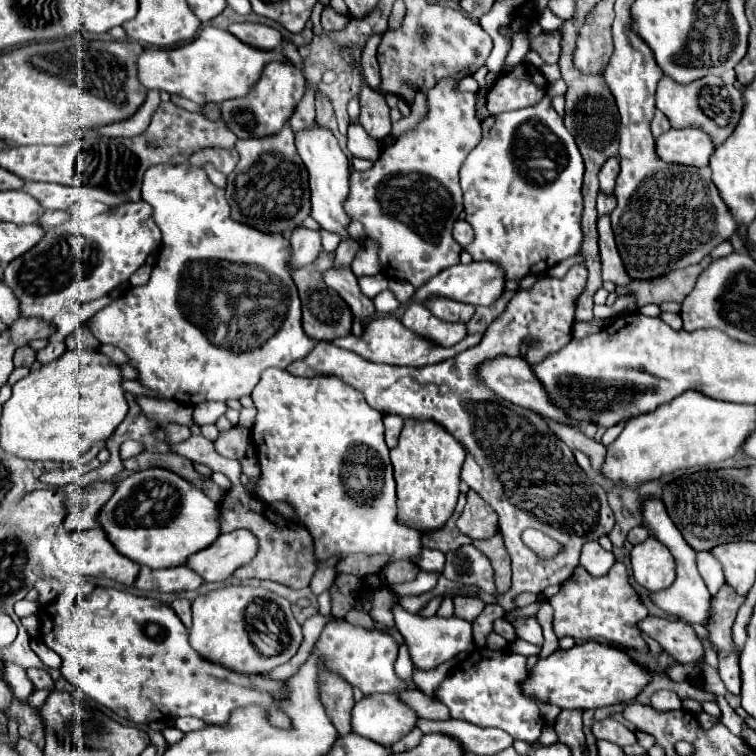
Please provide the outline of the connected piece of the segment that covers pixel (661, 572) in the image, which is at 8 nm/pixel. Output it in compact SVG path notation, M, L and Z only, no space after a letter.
M649 536L645 542L633 546L631 570L641 586L657 592L675 580L675 558L663 542Z

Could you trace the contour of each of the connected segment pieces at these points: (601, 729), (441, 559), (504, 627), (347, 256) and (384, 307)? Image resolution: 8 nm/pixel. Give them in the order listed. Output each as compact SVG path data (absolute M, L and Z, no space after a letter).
M607 718L607 720L601 720L601 722L595 722L593 724L593 734L599 738L599 740L609 740L617 746L629 746L629 744L637 744L637 736L633 730L629 730L627 726L623 726L621 722L613 720L613 718Z
M423 548L421 552L421 560L419 560L419 568L427 570L427 572L441 572L445 564L445 554L437 552L437 550L427 550Z
M499 618L499 620L495 620L495 626L493 626L493 630L497 632L497 634L501 634L505 640L515 640L517 638L517 634L515 634L515 628L505 620L505 618Z
M352 238L341 241L335 251L333 265L337 267L350 265L354 260L359 247L360 243Z
M383 290L375 300L375 308L377 308L377 312L383 312L383 314L387 314L387 312L393 312L397 306L399 306L399 302L397 302L397 298L389 292L389 290Z

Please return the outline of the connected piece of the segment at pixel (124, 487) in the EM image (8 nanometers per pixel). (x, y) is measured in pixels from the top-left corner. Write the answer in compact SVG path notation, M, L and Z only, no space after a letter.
M147 468L119 482L111 500L99 510L97 522L107 534L109 542L123 556L131 558L137 564L145 564L149 568L181 566L193 552L203 550L219 536L217 504L207 494L203 494L199 488L195 488L191 482L187 482L185 478L181 478L179 474L167 468Z

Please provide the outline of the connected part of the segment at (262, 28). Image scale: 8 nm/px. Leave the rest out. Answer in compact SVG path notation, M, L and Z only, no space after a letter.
M231 24L229 32L235 34L241 42L261 50L277 50L281 46L281 32L265 24Z

